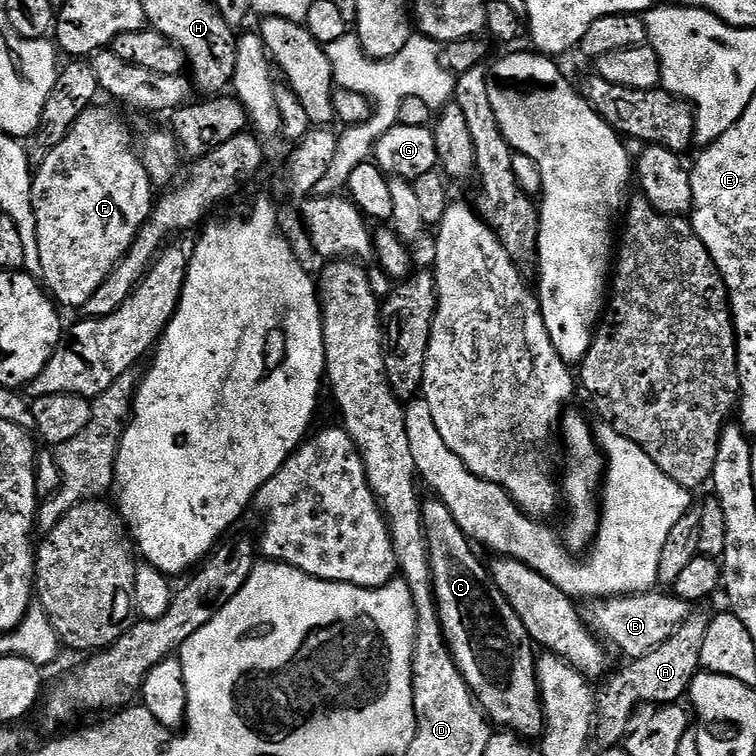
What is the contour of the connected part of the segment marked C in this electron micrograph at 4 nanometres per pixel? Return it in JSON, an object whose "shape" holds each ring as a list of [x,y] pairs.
{"shape":[[[437,498],[425,499],[420,513],[424,519],[424,537],[428,543],[432,589],[436,591],[440,625],[462,678],[493,725],[500,724],[496,726],[515,732],[521,738],[539,737],[544,730],[544,707],[540,705],[540,683],[536,681],[537,657],[532,656],[534,645],[525,637],[518,614],[514,614],[510,602],[496,589],[486,564],[476,557],[473,541],[455,522],[454,515],[450,514],[446,505]]]}

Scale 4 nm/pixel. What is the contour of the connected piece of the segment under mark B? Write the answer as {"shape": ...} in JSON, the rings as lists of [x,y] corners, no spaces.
{"shape":[[[661,590],[650,592],[635,592],[633,596],[613,596],[611,598],[596,598],[587,609],[583,609],[582,615],[585,624],[593,633],[599,634],[613,649],[624,655],[628,660],[637,660],[650,650],[662,646],[670,634],[682,626],[690,615],[689,601],[678,598],[674,594],[668,596]]]}

